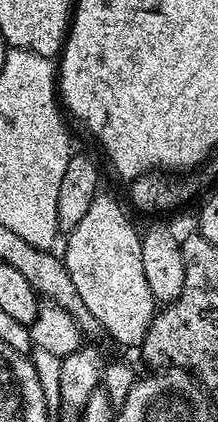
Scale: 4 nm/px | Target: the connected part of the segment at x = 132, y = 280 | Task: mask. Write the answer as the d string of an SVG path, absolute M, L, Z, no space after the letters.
M99 194L95 202L91 202L86 216L79 221L79 226L68 233L65 244L63 261L71 280L75 284L75 290L87 310L98 319L104 335L118 340L121 344L140 345L141 340L147 334L149 324L155 315L155 301L151 294L151 286L147 286L147 278L143 275L143 254L141 253L142 233L133 229L129 216L125 213L126 205L116 200L113 196Z

